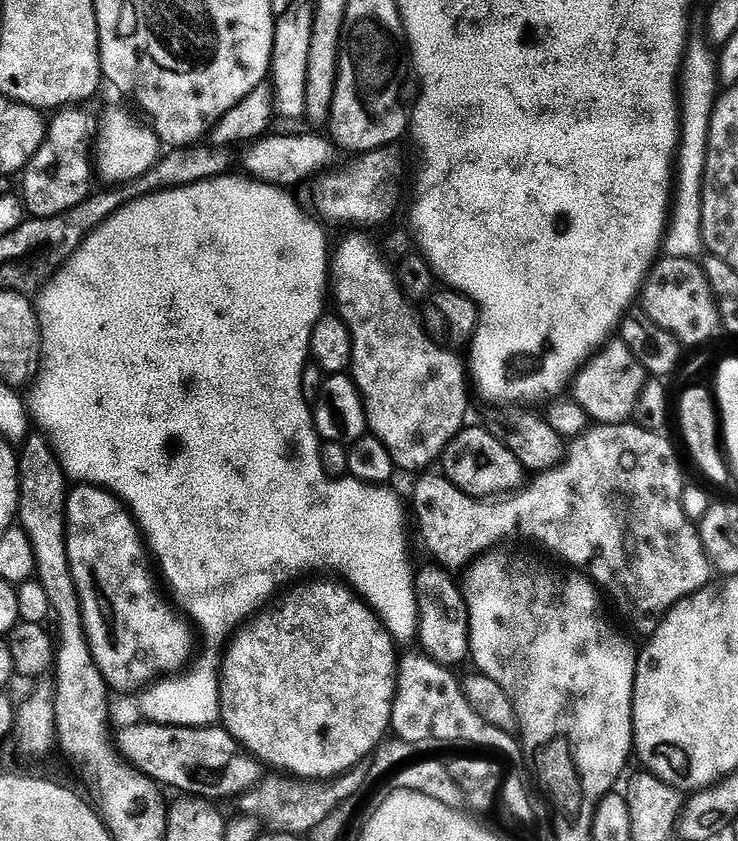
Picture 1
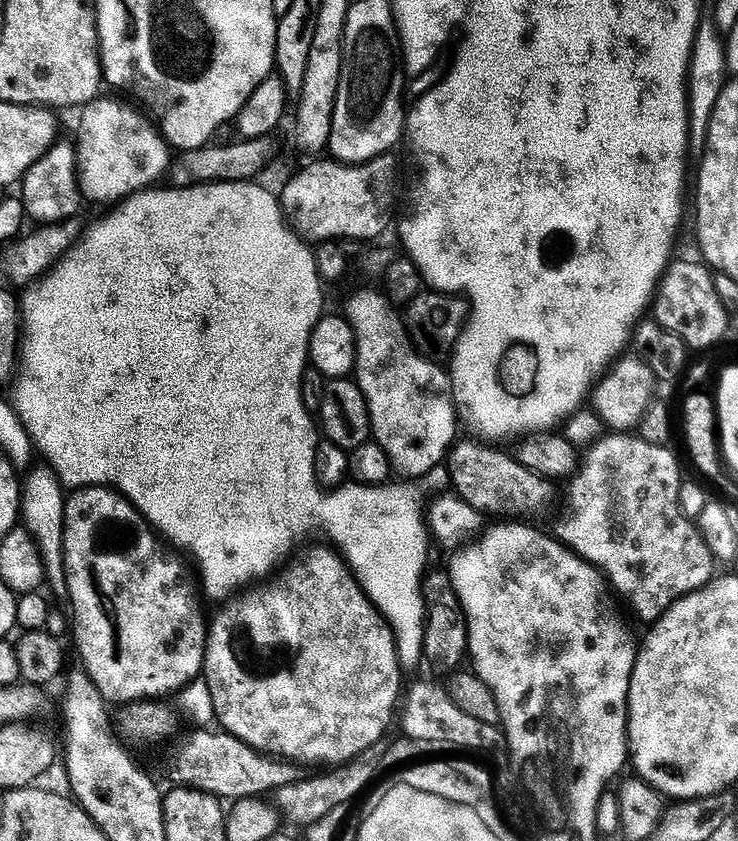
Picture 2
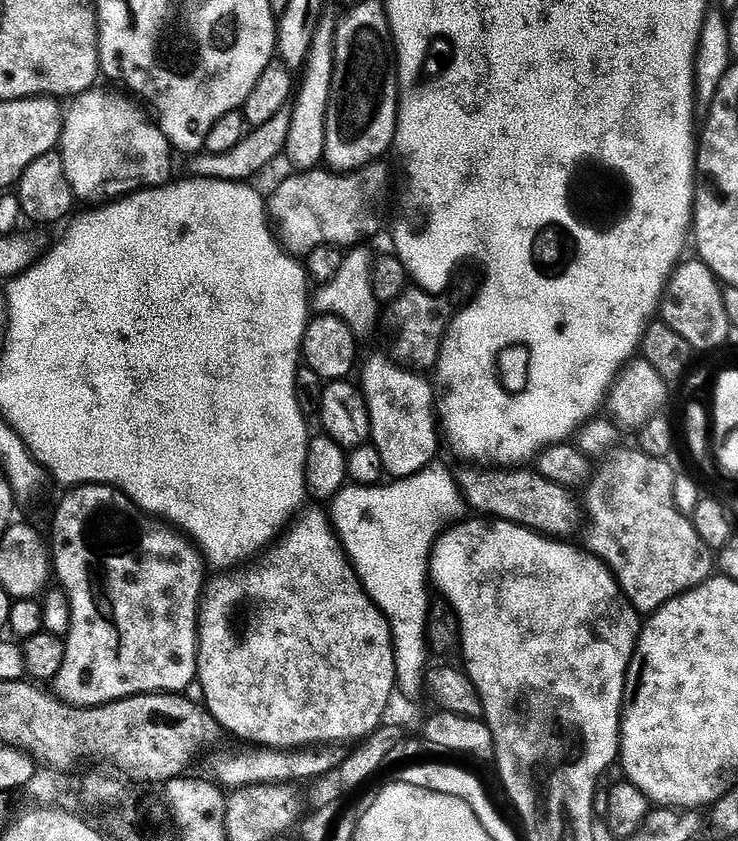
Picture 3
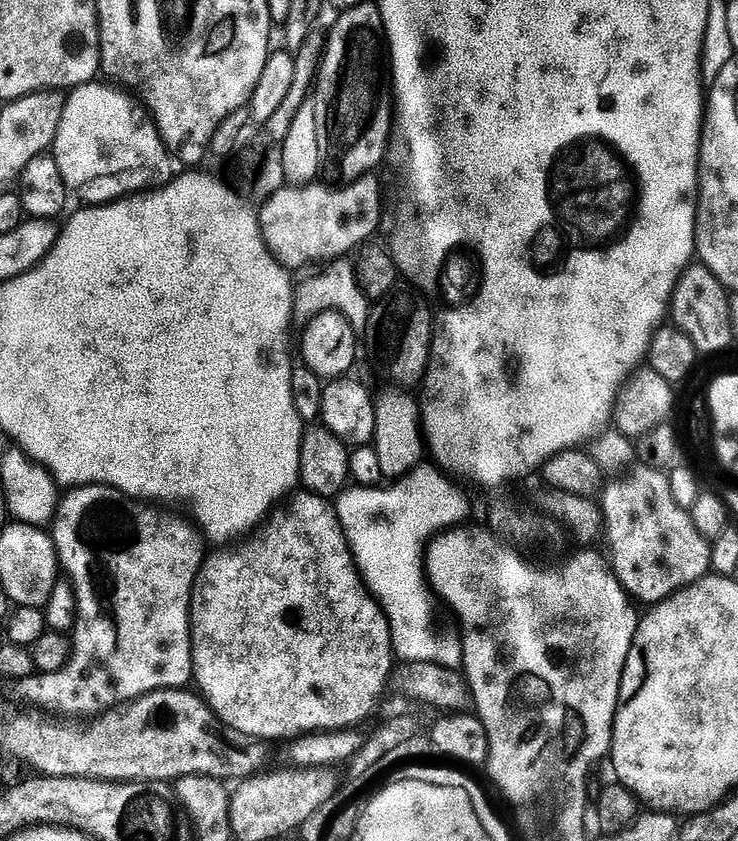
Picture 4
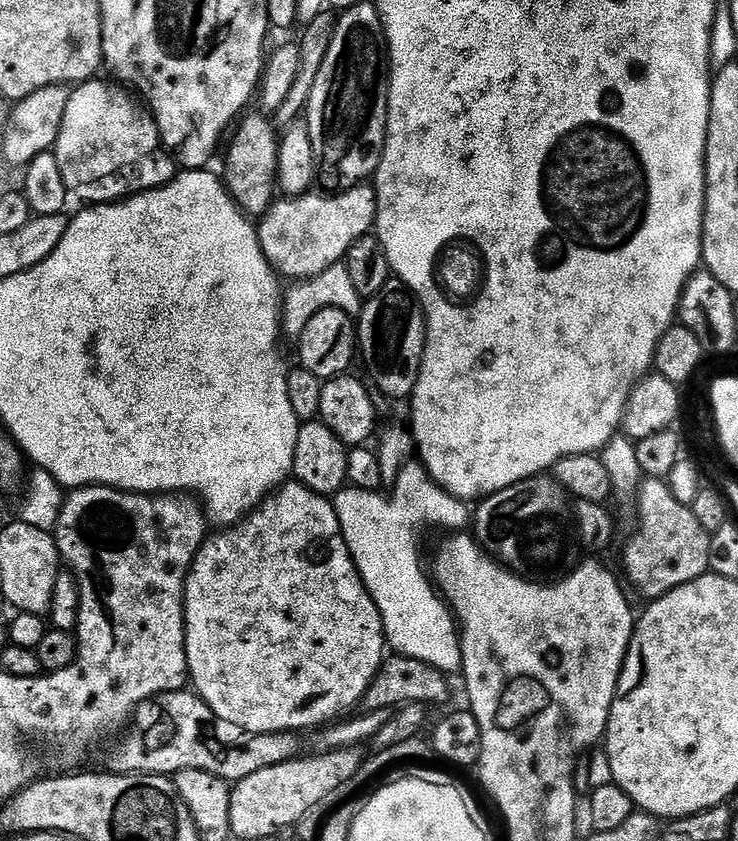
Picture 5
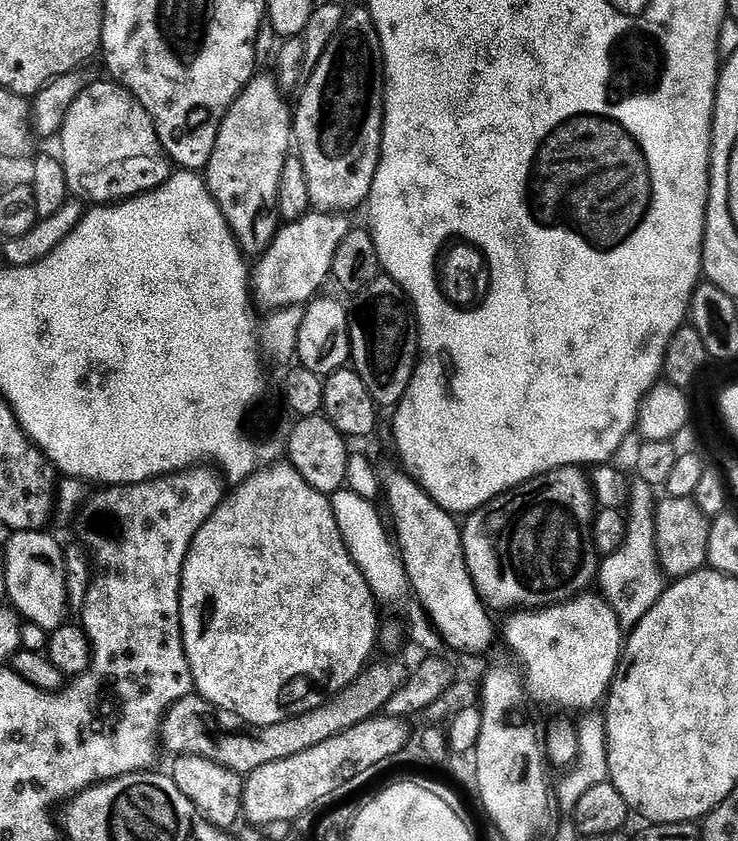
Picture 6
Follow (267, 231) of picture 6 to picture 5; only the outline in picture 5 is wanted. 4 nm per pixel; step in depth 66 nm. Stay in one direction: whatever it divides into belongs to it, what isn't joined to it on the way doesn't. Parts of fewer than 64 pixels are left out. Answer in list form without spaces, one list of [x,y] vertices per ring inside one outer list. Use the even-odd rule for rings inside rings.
[[[245,115],[239,121],[240,129],[238,129],[239,124],[235,129],[236,137],[233,138],[232,145],[228,148],[228,161],[224,164],[222,179],[229,195],[236,201],[238,207],[249,217],[260,218],[274,203],[272,188],[274,192],[274,185],[277,183],[276,163],[280,141],[278,129],[267,115],[264,115],[265,117],[247,116]]]

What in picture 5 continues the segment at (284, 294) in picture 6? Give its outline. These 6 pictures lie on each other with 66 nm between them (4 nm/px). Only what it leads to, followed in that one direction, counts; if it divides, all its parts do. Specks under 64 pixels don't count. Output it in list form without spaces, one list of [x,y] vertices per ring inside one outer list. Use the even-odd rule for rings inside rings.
[[[356,184],[349,188],[352,189],[338,196],[311,192],[298,197],[285,197],[275,201],[264,213],[258,224],[260,245],[268,264],[285,281],[301,282],[322,274],[328,267],[341,263],[354,242],[375,229],[375,189],[368,184]]]

